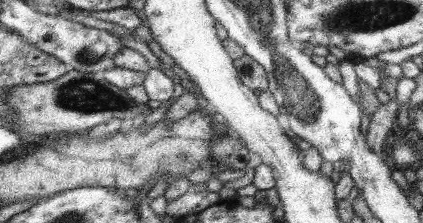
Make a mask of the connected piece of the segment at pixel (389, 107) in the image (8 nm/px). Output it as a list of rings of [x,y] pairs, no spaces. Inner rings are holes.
[[[392,98],[389,102],[380,103],[372,115],[367,134],[367,142],[374,153],[380,153],[384,142],[396,130],[397,113],[400,108],[398,99]]]

